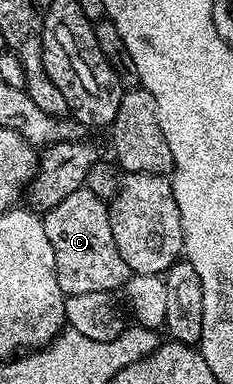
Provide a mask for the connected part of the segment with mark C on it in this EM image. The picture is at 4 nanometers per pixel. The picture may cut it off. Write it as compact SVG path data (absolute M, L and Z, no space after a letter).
M88 187L69 193L61 205L50 207L42 220L45 237L49 237L49 245L53 245L57 285L61 285L64 296L102 291L115 293L126 286L132 274L117 250L117 241L113 241L108 204L98 199Z

